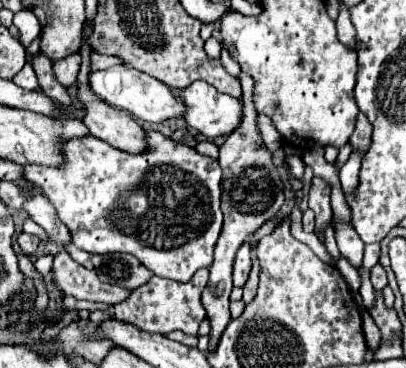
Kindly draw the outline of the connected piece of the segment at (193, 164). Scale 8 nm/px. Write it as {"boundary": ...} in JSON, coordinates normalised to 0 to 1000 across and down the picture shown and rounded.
{"boundary":[[[384,351],[360,356],[360,416],[281,405],[232,367],[148,383],[153,443],[138,454],[49,448],[54,481],[89,497],[133,557],[143,595],[172,622],[177,660],[217,688],[325,688],[379,747],[463,764],[488,726],[517,726],[527,666],[547,617],[542,492],[547,459],[532,432],[493,421],[478,399],[424,383]]]}

